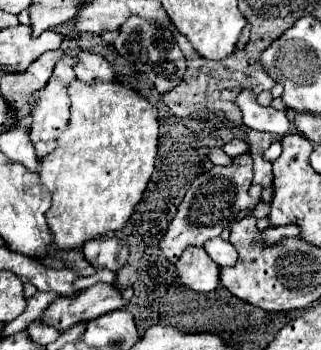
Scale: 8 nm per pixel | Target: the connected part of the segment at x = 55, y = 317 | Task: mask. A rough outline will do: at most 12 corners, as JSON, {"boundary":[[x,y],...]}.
{"boundary":[[99,282],[45,308],[43,324],[63,332],[125,308],[121,292]]}

